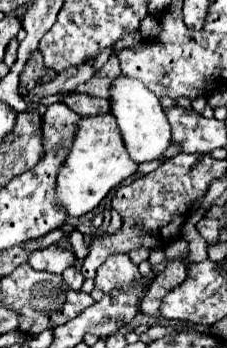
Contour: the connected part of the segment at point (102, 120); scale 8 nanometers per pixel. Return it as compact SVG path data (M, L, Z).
M111 113L85 117L81 119L77 141L73 143L71 153L65 159L61 173L57 175L57 203L67 209L69 217L81 217L93 211L111 189L133 177L137 173L137 167L139 163L129 157L117 121Z

